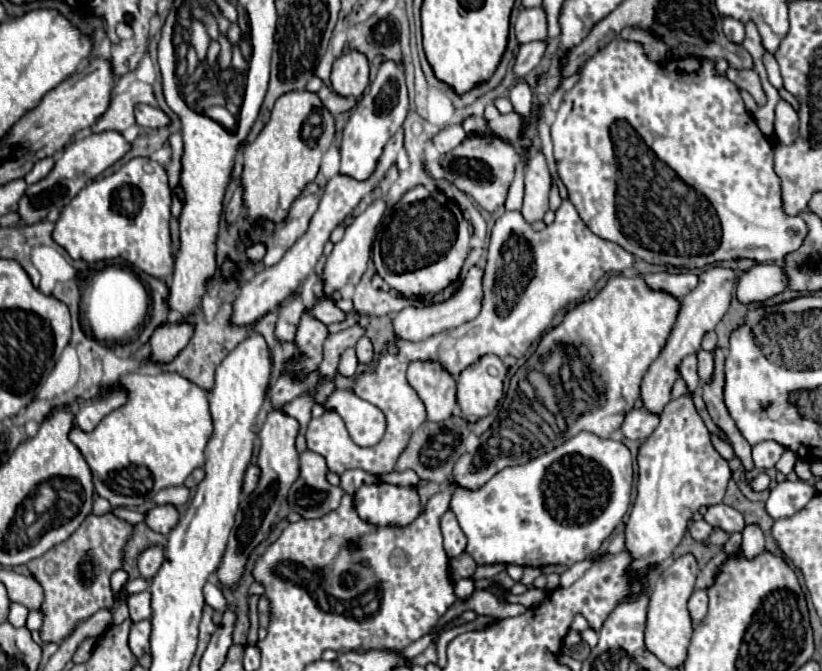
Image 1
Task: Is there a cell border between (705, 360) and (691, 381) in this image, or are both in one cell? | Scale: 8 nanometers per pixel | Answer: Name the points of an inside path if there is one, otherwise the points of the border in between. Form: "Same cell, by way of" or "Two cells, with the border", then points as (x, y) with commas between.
Two cells, with the border (697, 354), (697, 372), (702, 383)

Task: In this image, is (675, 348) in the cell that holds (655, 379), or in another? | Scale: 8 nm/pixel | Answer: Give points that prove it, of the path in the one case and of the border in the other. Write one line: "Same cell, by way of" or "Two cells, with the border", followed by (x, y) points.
Same cell, by way of (661, 362)

